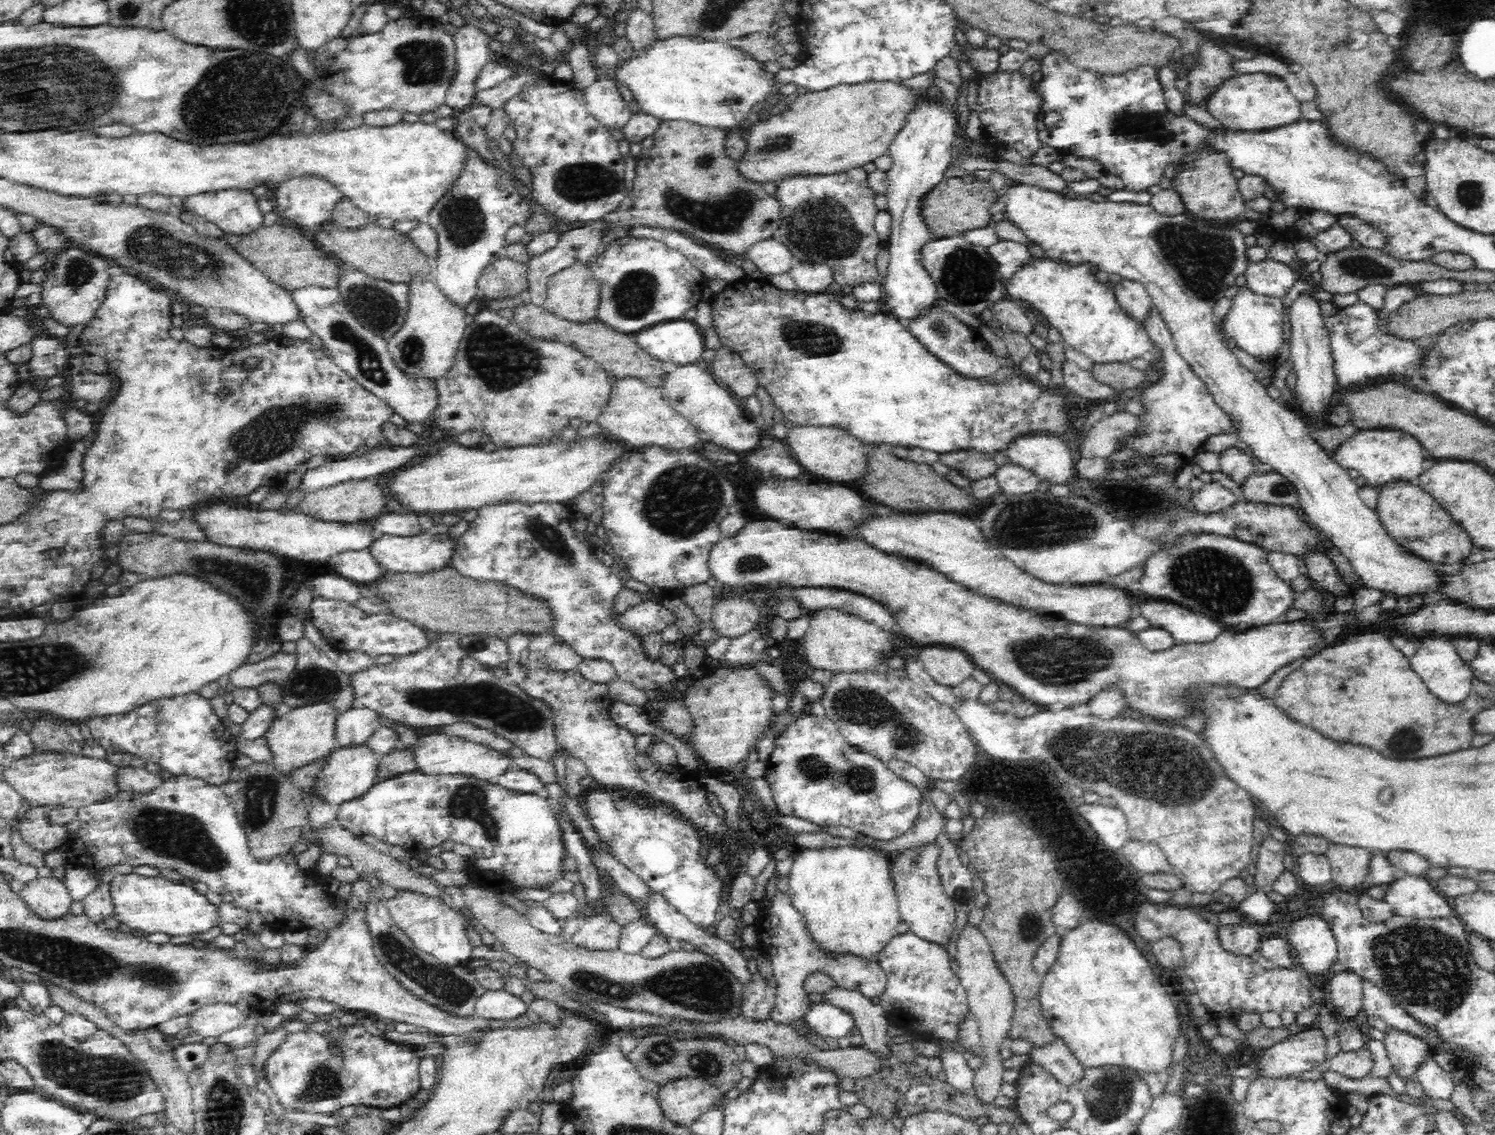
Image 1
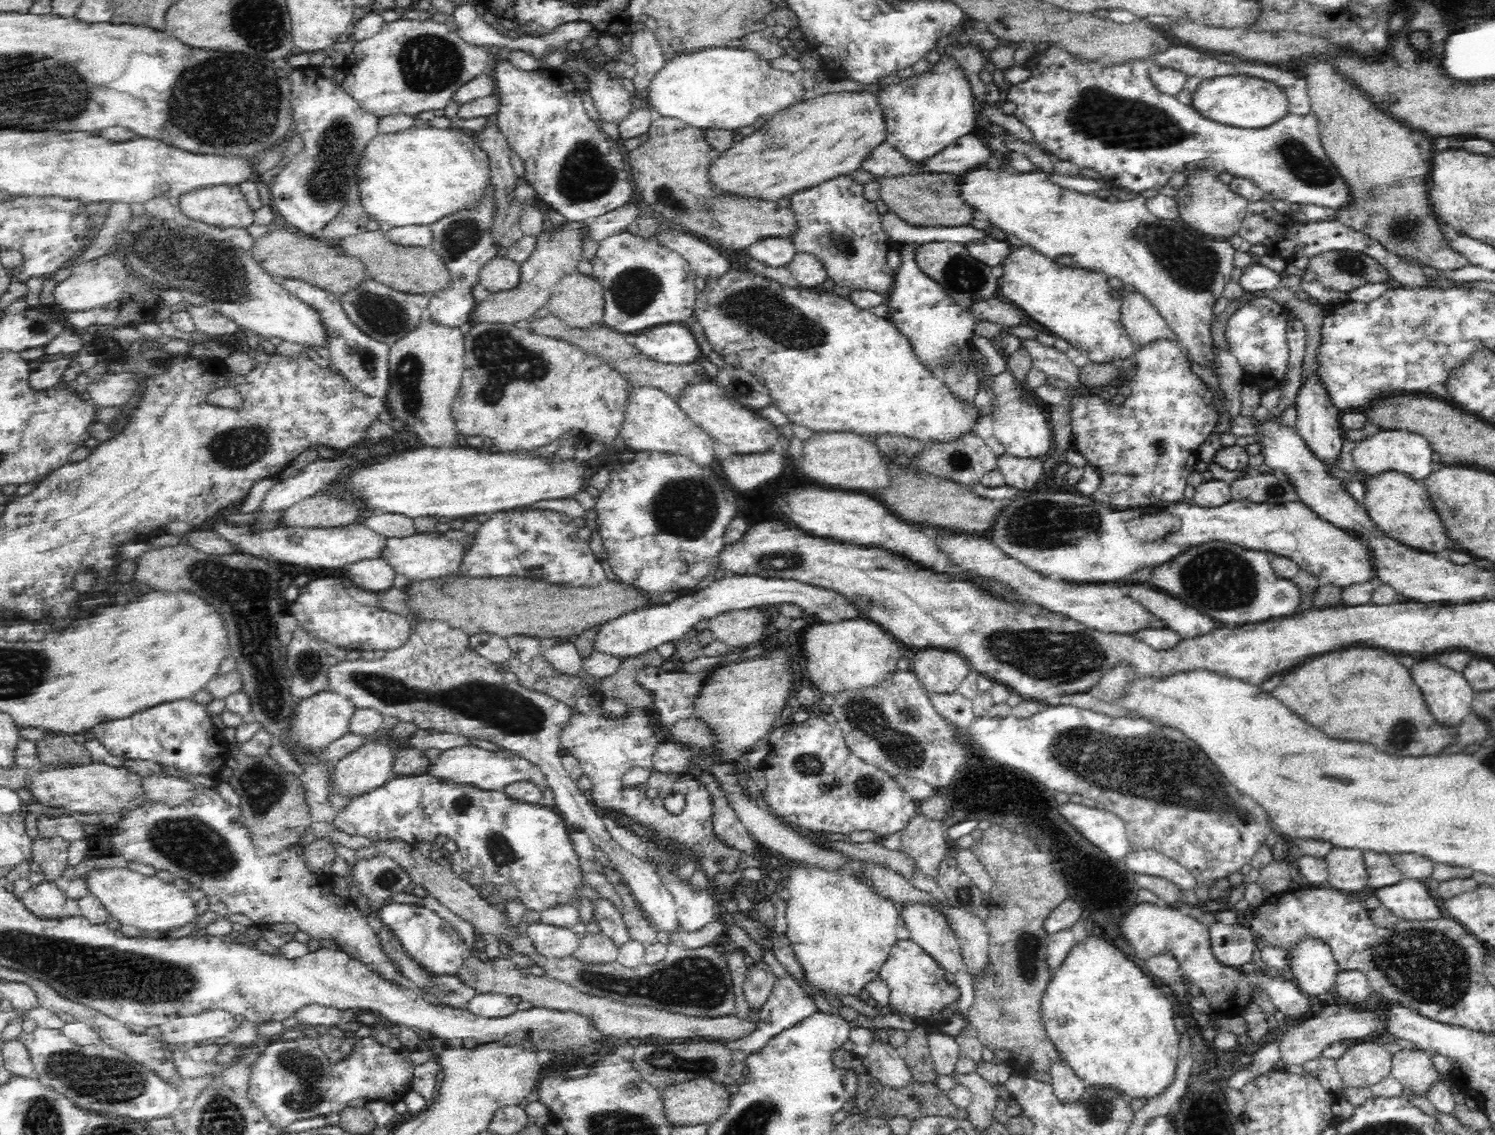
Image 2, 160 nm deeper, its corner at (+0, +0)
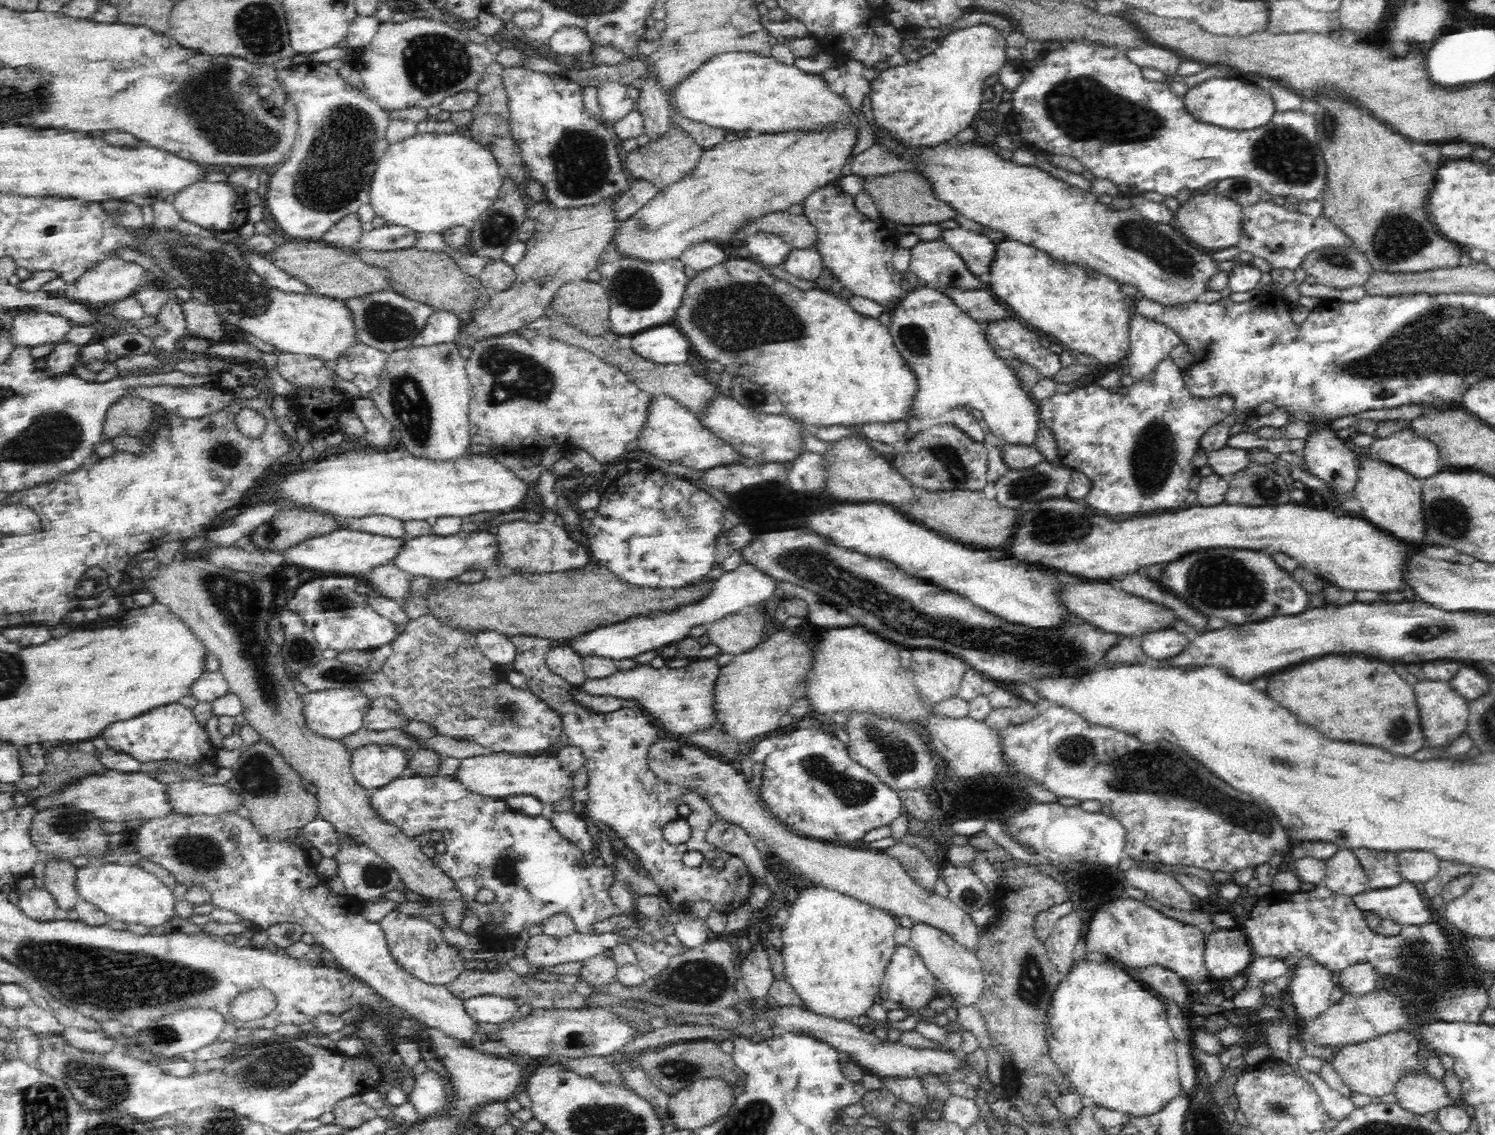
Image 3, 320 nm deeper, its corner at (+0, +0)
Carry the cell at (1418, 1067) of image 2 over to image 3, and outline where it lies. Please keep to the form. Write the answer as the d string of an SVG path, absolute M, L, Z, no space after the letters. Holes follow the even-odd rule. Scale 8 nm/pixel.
M1427 1070L1402 1073L1393 1090L1397 1103L1415 1114L1425 1115L1441 1106L1460 1104L1460 1100L1450 1098L1444 1081L1434 1078Z

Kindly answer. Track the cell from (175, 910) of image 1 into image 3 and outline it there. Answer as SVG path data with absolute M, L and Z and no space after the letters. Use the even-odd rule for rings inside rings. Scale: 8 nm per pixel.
M92 860L77 871L76 887L80 899L94 904L111 919L122 920L126 924L154 928L172 920L176 912L177 898L173 889L138 866Z

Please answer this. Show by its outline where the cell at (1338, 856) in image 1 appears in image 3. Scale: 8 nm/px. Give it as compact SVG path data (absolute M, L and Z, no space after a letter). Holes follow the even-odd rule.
M1338 849L1325 861L1324 884L1331 892L1355 896L1368 890L1368 876L1352 849Z

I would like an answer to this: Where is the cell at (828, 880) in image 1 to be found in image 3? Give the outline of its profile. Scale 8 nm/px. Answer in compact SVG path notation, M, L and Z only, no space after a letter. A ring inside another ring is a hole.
M814 883L804 886L796 900L787 906L790 914L784 930L781 930L785 977L804 1001L804 1006L813 1013L840 1020L850 1021L866 1014L879 994L883 974L897 947L894 932L899 924L895 916L877 906Z

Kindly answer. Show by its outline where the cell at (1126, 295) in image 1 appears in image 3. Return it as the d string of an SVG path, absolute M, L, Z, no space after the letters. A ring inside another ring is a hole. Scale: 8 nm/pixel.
M1132 308L1128 321L1130 376L1134 380L1146 378L1160 358L1170 354L1177 346L1185 345L1184 337L1176 333L1168 323L1150 319Z

